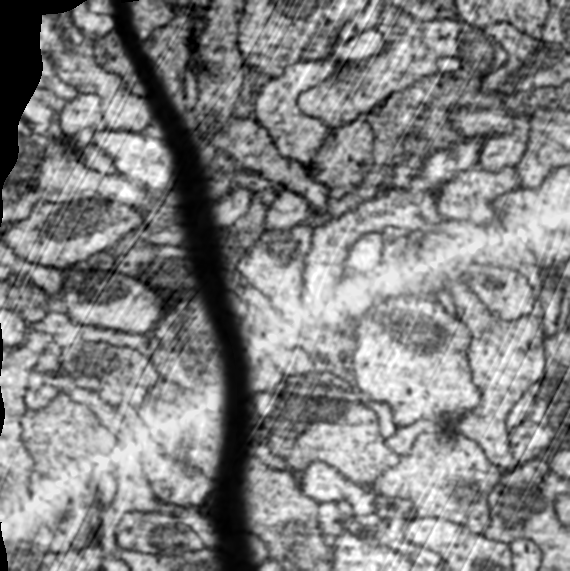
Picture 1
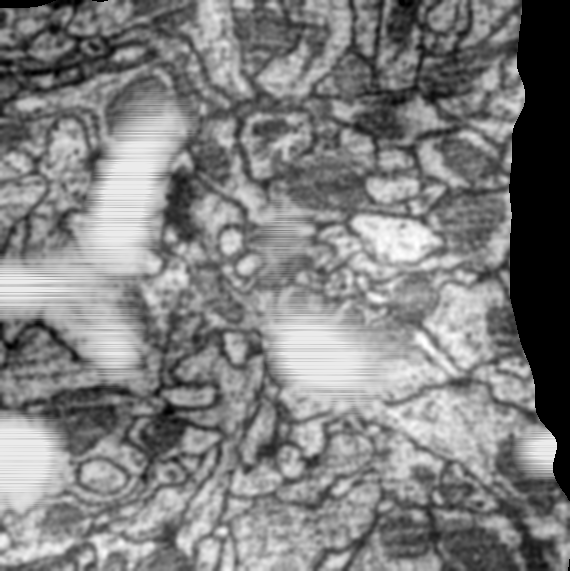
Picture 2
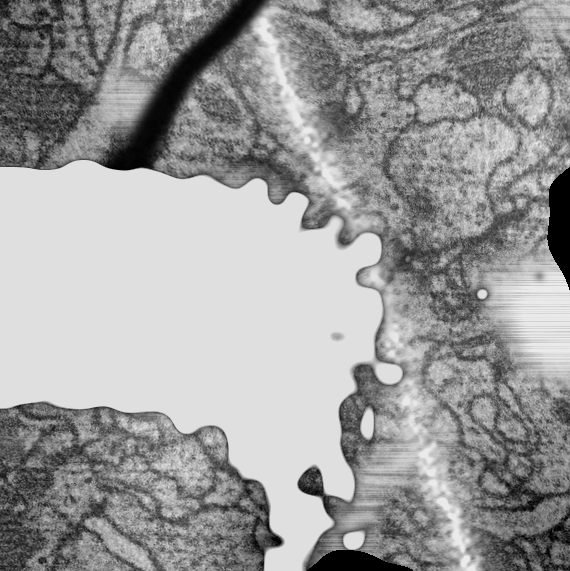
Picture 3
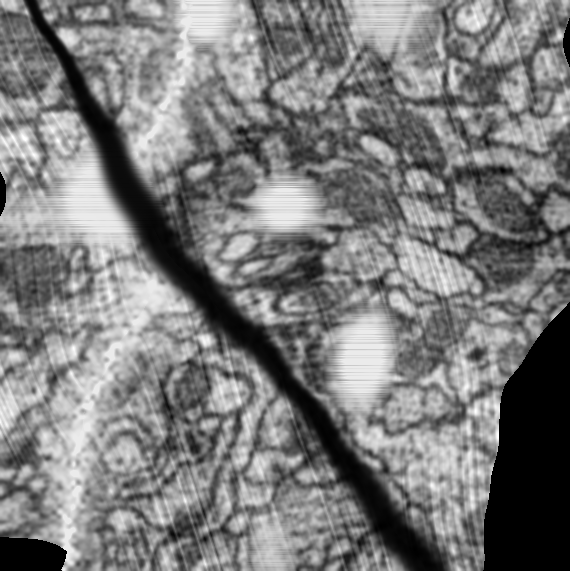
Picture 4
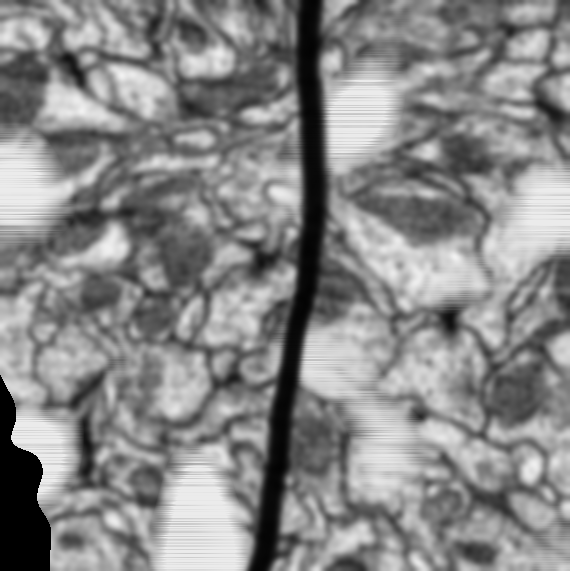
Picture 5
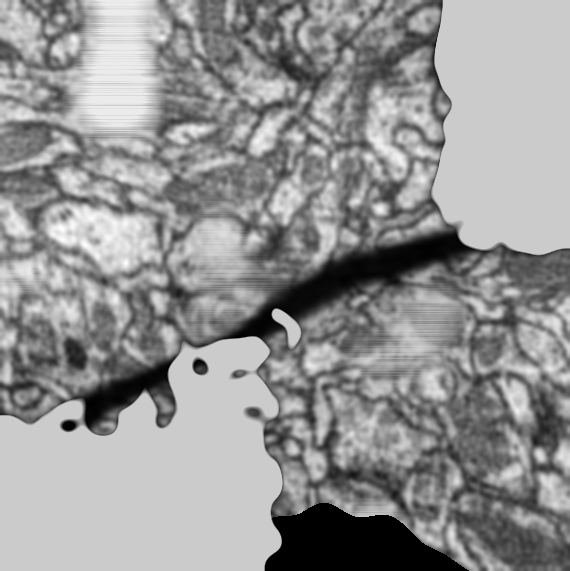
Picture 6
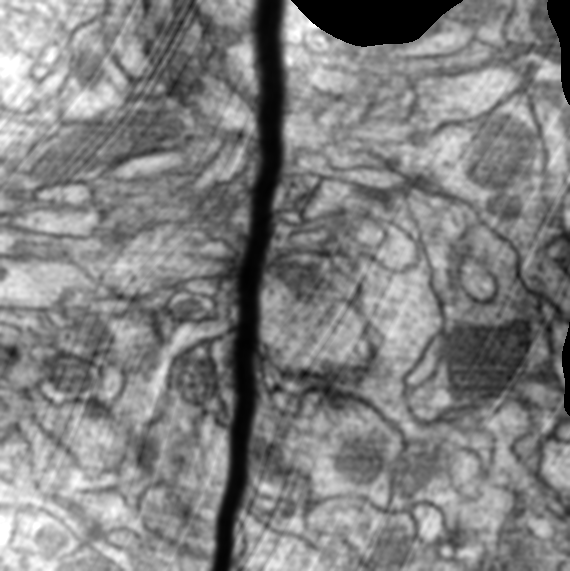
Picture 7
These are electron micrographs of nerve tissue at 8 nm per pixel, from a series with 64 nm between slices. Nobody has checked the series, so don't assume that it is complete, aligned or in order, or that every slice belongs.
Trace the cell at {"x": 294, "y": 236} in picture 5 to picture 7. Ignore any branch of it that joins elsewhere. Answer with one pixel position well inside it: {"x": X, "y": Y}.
{"x": 191, "y": 307}

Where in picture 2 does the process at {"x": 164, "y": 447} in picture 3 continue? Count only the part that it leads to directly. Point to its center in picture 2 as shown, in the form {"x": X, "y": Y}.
{"x": 289, "y": 460}

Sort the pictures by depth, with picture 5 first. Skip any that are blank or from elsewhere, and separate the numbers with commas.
5, 1, 7, 6, 4, 2, 3

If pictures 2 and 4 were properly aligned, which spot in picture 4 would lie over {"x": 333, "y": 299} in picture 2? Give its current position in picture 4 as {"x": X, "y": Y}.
{"x": 367, "y": 307}

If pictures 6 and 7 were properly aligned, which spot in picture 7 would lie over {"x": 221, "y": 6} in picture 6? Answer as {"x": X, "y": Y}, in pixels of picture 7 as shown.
{"x": 187, "y": 33}

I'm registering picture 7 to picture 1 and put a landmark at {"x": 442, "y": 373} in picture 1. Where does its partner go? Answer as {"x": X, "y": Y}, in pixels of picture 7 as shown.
{"x": 331, "y": 324}

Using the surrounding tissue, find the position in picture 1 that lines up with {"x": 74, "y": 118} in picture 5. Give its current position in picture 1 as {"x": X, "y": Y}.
{"x": 80, "y": 189}

